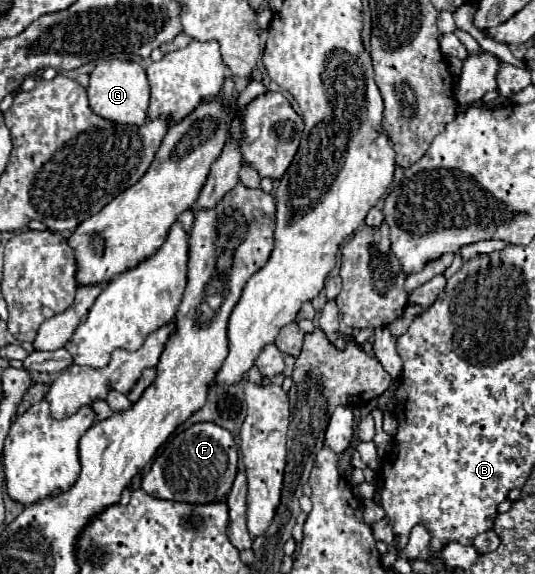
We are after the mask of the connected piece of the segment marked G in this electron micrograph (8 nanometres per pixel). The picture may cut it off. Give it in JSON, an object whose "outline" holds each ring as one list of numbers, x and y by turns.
{"outline":[[99,61,91,73,91,83,87,87,91,109,113,123,123,125,145,125,147,123,147,107,149,107,149,83,145,69,135,61]]}

